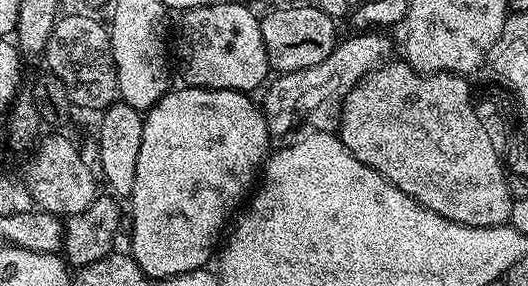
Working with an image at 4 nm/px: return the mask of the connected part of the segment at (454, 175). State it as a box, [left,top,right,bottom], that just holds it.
[337,61,512,226]

